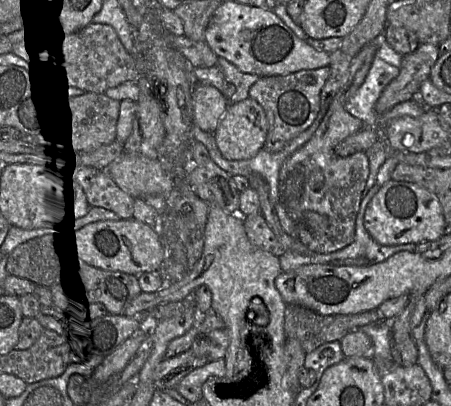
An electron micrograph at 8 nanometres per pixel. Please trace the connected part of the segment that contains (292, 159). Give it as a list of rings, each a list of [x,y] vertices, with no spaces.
[[[368,43],[352,58],[347,83],[333,98],[318,128],[309,141],[288,157],[280,168],[278,182],[279,202],[287,211],[289,217],[297,224],[302,224],[303,217],[308,211],[315,211],[328,217],[329,226],[326,231],[310,231],[305,226],[298,228],[298,238],[309,250],[315,253],[326,254],[343,249],[351,244],[355,237],[356,218],[369,176],[369,159],[364,151],[340,157],[335,154],[334,148],[339,142],[364,128],[363,121],[352,116],[345,109],[345,104],[363,84],[376,56],[376,51],[376,43]]]

